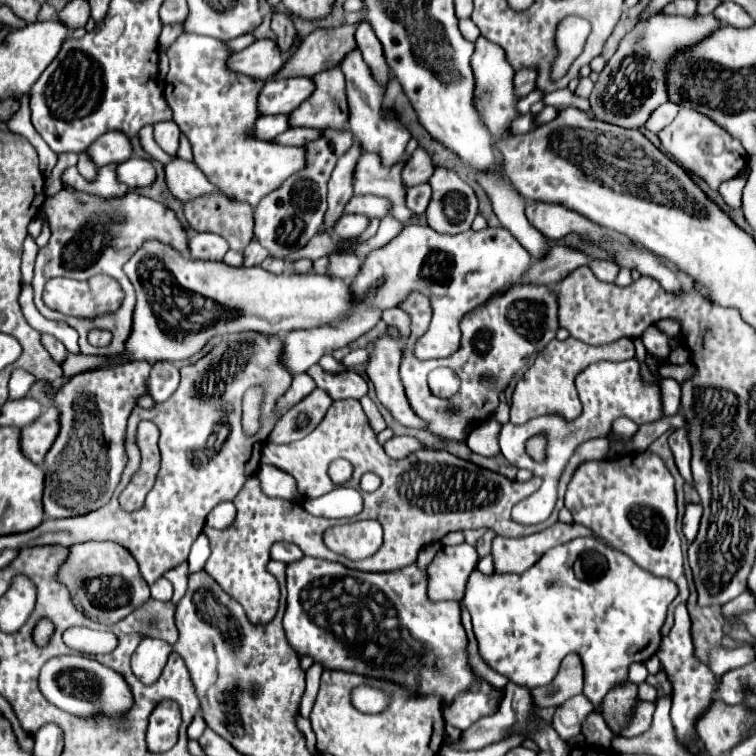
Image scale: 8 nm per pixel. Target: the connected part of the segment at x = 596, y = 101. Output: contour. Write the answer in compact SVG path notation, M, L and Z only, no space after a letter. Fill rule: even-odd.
M656 14L650 20L636 24L634 30L624 36L618 52L604 66L604 72L594 86L590 96L592 114L624 128L642 126L648 120L648 114L668 100L668 94L664 94L664 66L668 58L676 54L676 50L700 42L700 38L706 38L716 28L720 28L720 22L713 14L696 18Z

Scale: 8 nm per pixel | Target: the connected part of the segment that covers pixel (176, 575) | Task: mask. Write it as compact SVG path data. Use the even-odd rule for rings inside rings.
M182 562L176 568L164 572L164 578L168 578L174 584L174 596L172 596L174 604L178 604L180 598L184 596L184 592L186 592L186 582L188 582L188 574L186 572L188 572L188 562Z

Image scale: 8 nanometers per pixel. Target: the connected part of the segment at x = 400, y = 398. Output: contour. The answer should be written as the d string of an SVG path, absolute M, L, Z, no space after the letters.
M378 338L370 360L366 374L374 382L376 396L382 402L382 406L402 424L408 428L426 428L428 422L418 418L416 412L412 410L404 386L398 376L400 368L400 354L396 352L398 342L392 338Z

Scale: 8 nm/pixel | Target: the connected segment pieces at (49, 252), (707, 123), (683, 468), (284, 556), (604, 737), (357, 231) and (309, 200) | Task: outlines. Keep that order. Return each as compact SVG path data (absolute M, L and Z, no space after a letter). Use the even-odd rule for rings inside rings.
M60 190L54 196L46 198L46 214L50 222L50 242L38 250L36 264L34 264L34 304L36 308L50 320L62 320L70 324L78 334L80 334L80 350L82 354L104 354L104 356L114 356L122 350L130 330L132 330L132 310L134 310L134 288L128 276L124 276L122 266L132 258L132 254L144 246L148 240L158 240L164 242L166 246L172 246L184 256L190 256L188 250L188 232L182 226L182 222L176 218L176 214L146 196L140 196L136 192L128 192L124 196L114 196L114 198L104 198L96 194L86 194L86 192L68 192ZM96 274L108 274L124 290L124 300L122 306L116 312L110 314L98 314L96 318L74 318L74 316L64 316L60 312L50 310L44 300L42 300L42 290L44 284L54 278L54 276L64 276L64 278L74 278L74 280L88 280ZM90 328L106 328L114 334L112 342L104 348L90 346L86 340L86 334Z
M680 108L678 116L656 136L660 138L664 154L668 154L686 172L702 178L714 192L718 192L722 182L736 178L746 168L748 152L744 150L740 140L726 134L720 126L716 126L716 122L712 122L704 114L698 114L696 110Z
M676 428L670 438L670 448L672 448L672 454L676 458L676 466L682 474L684 480L692 482L692 472L690 472L690 458L692 458L692 450L690 450L690 440L688 440L688 430L686 428Z
M278 542L276 546L272 546L272 558L274 558L274 560L280 560L280 562L284 562L284 564L292 564L292 562L304 558L304 552L302 552L296 544Z
M596 710L590 712L582 723L581 734L585 736L586 742L604 748L604 750L610 748L610 740L614 738L614 734L608 730L602 714L598 714Z
M342 214L332 228L332 234L336 234L338 238L356 238L366 230L368 222L370 218L362 214Z
M324 130L324 138L310 142L306 146L308 150L308 166L300 174L292 174L280 190L274 190L264 198L256 210L254 210L254 236L256 240L268 250L274 258L286 258L288 254L294 254L306 246L306 242L318 232L318 226L324 222L326 214L326 182L336 166L336 158L352 146L352 134L350 130L344 130L344 134L336 130Z

